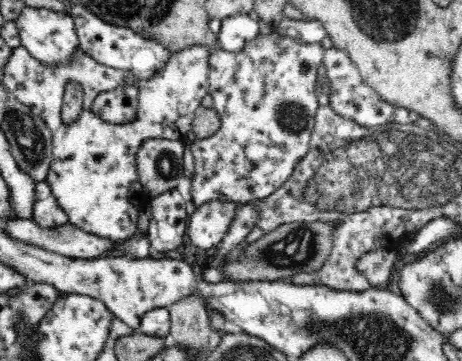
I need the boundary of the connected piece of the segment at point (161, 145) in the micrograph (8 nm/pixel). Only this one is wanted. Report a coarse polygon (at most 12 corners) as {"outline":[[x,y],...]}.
{"outline":[[154,135],[139,148],[139,181],[151,197],[177,188],[197,210],[184,176],[185,140]]}

